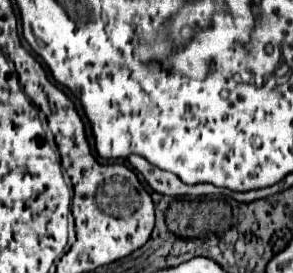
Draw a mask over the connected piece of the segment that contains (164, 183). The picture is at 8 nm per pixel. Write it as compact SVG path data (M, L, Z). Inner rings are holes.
M131 154L129 156L129 162L135 170L139 170L145 180L149 182L149 186L155 190L155 192L161 192L161 194L169 194L169 196L183 196L183 194L197 194L197 196L203 196L203 194L227 194L225 188L217 188L213 184L185 184L179 180L179 176L167 172L167 170L159 170L157 166L149 164L143 156L137 156L137 154Z

